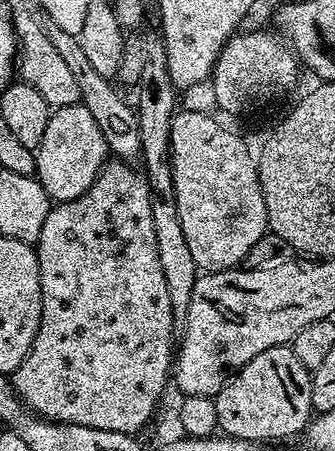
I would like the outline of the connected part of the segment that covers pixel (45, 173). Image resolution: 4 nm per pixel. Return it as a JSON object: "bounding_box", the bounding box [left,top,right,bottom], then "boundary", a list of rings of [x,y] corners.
{"bounding_box":[34,102,109,203],"boundary":[[[77,102],[52,110],[41,145],[35,150],[34,176],[52,201],[68,203],[87,192],[108,159],[109,150],[100,126],[89,109]]]}

